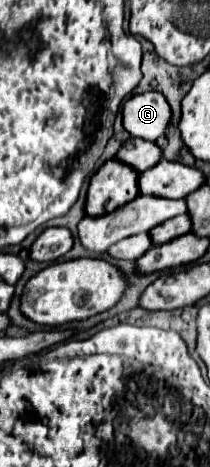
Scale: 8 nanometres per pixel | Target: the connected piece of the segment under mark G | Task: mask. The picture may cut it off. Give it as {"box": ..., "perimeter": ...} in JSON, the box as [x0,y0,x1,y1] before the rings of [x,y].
{"box":[122,90,172,142],"perimeter":[[[152,90],[128,98],[122,116],[124,116],[124,128],[132,136],[154,142],[166,130],[172,118],[172,110],[166,98],[160,92]]]}

